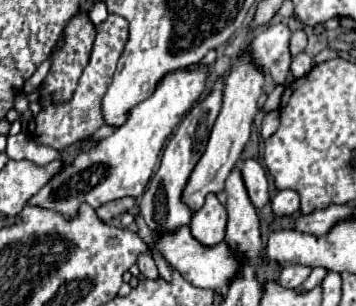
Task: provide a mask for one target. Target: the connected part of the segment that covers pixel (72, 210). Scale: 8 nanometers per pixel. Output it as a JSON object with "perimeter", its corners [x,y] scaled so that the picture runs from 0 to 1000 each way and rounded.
{"perimeter":[[[567,219],[539,239],[506,232],[489,245],[466,245],[433,310],[421,310],[371,356],[371,376],[343,415],[331,415],[309,448],[281,461],[253,493],[225,500],[202,533],[180,539],[73,670],[124,676],[180,703],[185,716],[202,716],[219,703],[225,670],[242,657],[258,683],[275,683],[281,670],[320,650],[393,644],[427,578],[433,539],[444,533],[449,487],[483,441],[489,415],[556,330],[579,252],[584,219]]]}

